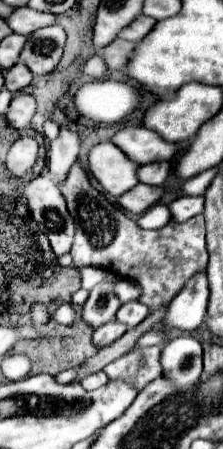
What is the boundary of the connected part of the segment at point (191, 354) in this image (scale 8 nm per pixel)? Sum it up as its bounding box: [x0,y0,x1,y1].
[160,335,202,391]

